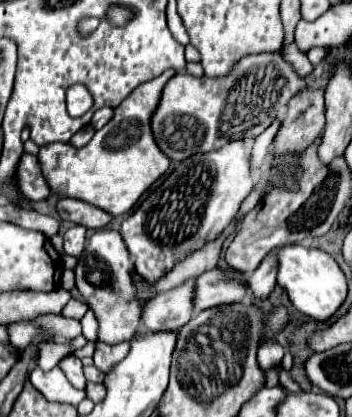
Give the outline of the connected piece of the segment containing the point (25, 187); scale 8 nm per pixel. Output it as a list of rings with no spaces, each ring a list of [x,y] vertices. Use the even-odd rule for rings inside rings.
[[[28,152],[22,154],[22,158],[16,166],[16,188],[24,198],[28,198],[32,202],[44,200],[50,194],[48,184],[40,172],[38,158]]]

